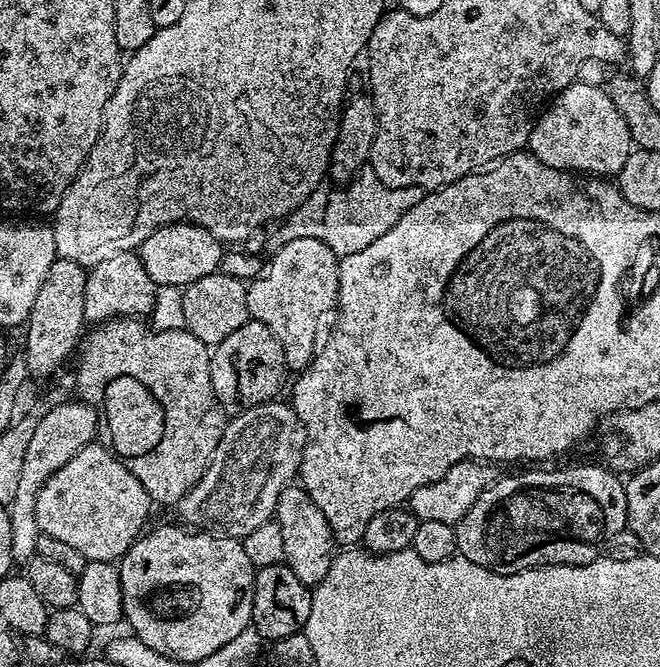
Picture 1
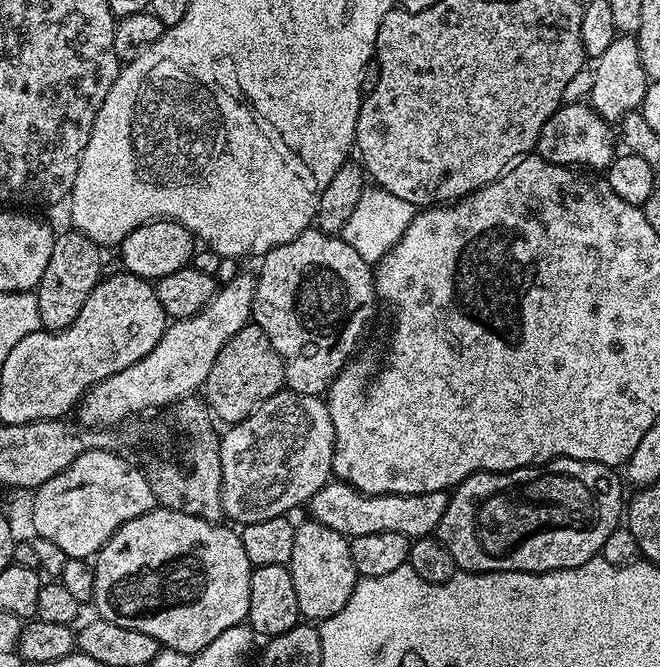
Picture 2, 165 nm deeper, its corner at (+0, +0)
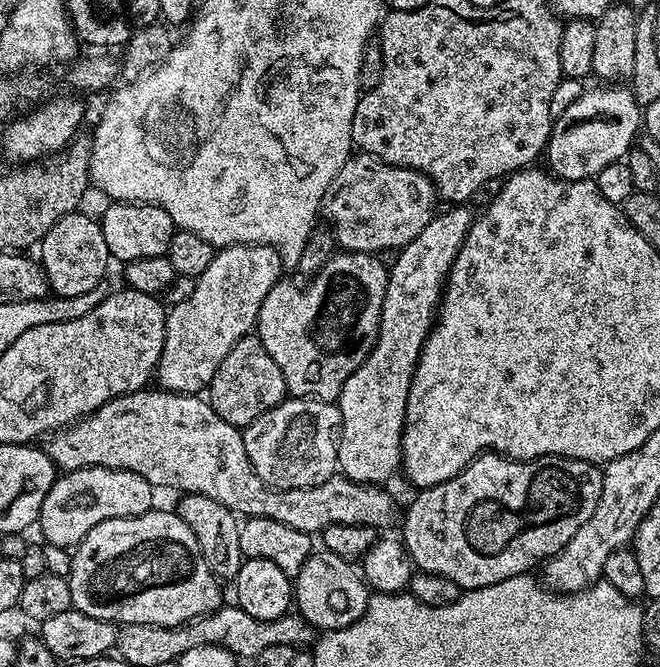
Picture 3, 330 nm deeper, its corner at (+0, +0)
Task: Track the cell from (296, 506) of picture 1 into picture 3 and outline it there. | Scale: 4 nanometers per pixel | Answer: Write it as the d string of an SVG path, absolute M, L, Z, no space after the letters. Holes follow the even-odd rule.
M323 550L312 553L294 577L293 601L297 613L322 632L352 625L365 613L370 596L367 581L351 561Z

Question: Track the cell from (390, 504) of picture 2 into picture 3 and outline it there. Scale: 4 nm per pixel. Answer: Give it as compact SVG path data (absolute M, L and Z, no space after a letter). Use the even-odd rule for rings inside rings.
M141 390L127 392L125 396L114 398L103 404L89 416L75 420L67 428L57 428L46 440L46 451L49 458L56 463L61 473L82 470L83 468L117 468L130 470L134 474L142 474L153 489L173 488L176 494L191 494L214 498L222 502L237 517L274 518L274 522L283 522L286 526L294 526L294 530L302 530L309 534L323 533L325 528L335 524L353 524L354 526L370 526L380 530L392 516L392 500L383 492L384 488L374 484L360 484L341 474L326 478L318 486L305 488L272 488L254 470L250 458L246 454L244 433L230 422L218 418L218 414L199 395L163 390Z

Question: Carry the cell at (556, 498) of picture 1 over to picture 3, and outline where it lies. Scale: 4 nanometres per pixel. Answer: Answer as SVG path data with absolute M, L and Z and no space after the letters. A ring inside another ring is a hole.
M485 450L480 455L473 458L454 478L450 478L446 483L429 488L419 489L415 493L416 497L408 504L408 509L404 512L404 536L402 543L408 555L412 558L412 563L419 571L438 574L442 578L450 578L461 590L470 588L481 588L482 586L494 586L494 582L502 582L506 578L523 576L531 573L532 567L543 565L551 556L556 556L586 526L590 514L594 514L594 506L598 506L598 498L602 494L603 471L597 465L581 460L571 460L565 456L542 456L538 460L510 460L507 456L502 456L498 452Z

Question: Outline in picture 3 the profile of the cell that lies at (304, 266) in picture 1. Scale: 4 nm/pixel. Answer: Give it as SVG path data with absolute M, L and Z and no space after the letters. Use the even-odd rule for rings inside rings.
M340 250L305 288L281 278L266 294L254 332L266 346L266 354L278 362L293 397L336 402L346 378L376 345L388 281L388 268L380 260L376 254Z

